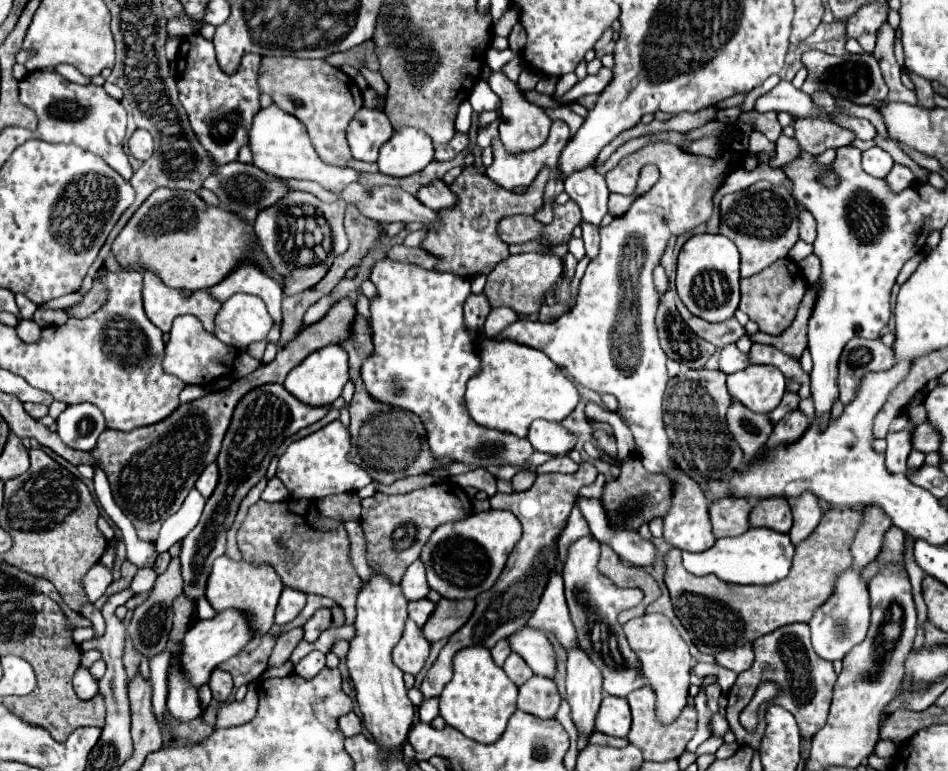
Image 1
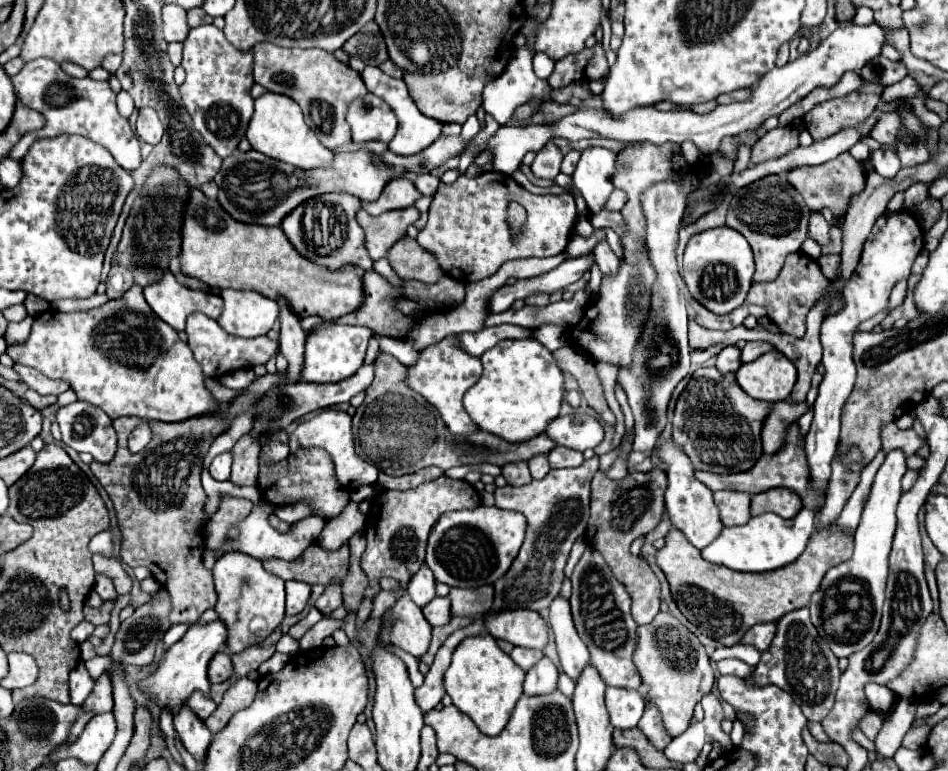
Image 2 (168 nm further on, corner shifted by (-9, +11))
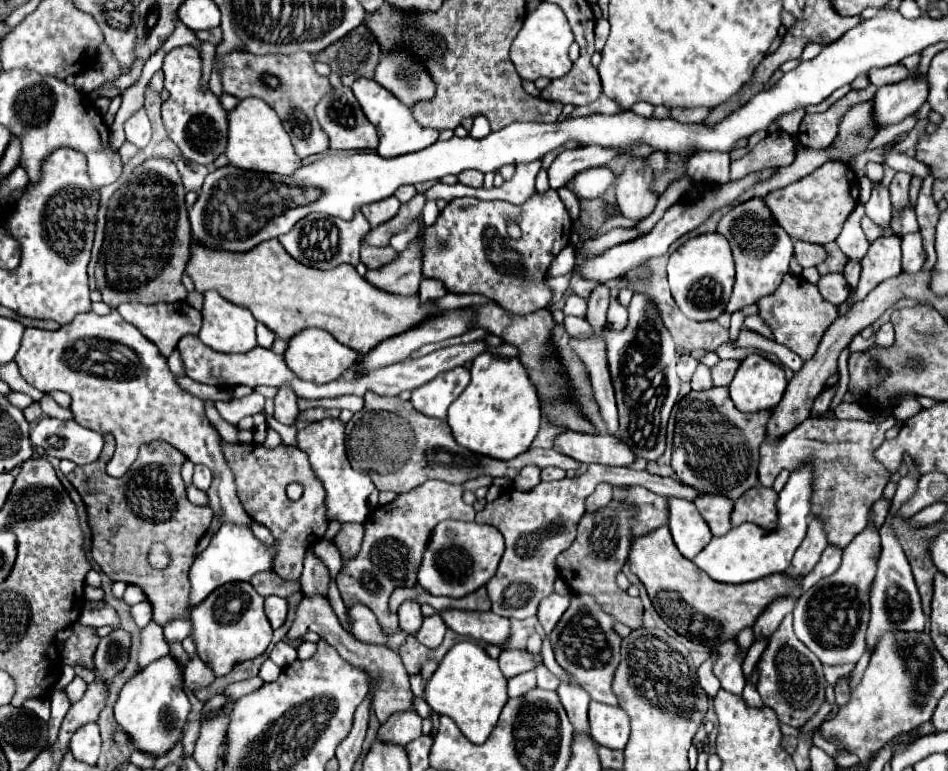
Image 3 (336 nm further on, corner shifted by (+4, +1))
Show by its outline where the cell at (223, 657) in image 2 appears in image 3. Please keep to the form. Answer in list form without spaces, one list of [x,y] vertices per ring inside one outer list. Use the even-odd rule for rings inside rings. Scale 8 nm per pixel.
[[[193,657],[183,671],[183,679],[189,689],[201,689],[209,687],[215,681],[215,675],[199,657]]]

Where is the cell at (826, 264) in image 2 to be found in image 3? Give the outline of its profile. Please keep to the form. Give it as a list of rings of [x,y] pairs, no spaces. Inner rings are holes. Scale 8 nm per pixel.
[[[829,273],[829,275],[823,275],[821,279],[819,279],[819,291],[821,291],[821,295],[829,301],[829,303],[833,303],[833,305],[841,305],[841,303],[845,303],[845,299],[849,297],[849,285],[847,285],[847,281],[845,281],[845,277],[843,275],[839,275],[839,273]]]

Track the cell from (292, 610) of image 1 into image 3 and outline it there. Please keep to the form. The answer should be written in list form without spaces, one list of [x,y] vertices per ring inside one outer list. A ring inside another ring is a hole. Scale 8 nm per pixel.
[[[267,597],[265,599],[265,615],[273,629],[281,627],[287,617],[287,601],[281,597]]]

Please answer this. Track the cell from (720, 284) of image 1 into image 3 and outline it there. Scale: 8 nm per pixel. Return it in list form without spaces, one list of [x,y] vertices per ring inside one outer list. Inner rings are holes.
[[[705,233],[685,241],[677,251],[669,255],[667,263],[669,287],[679,309],[695,321],[715,319],[725,311],[735,281],[735,265],[727,239],[719,233]]]

